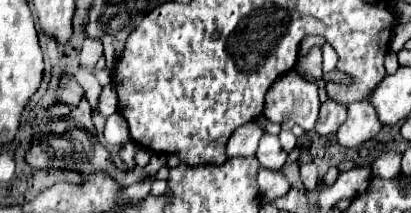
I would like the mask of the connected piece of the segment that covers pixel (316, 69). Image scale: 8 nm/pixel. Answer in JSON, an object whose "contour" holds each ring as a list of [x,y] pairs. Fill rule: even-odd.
{"contour":[[[312,47],[308,51],[308,55],[300,57],[296,69],[302,71],[302,73],[312,75],[314,79],[322,79],[324,77],[324,71],[322,71],[322,53],[320,53],[320,47]]]}

